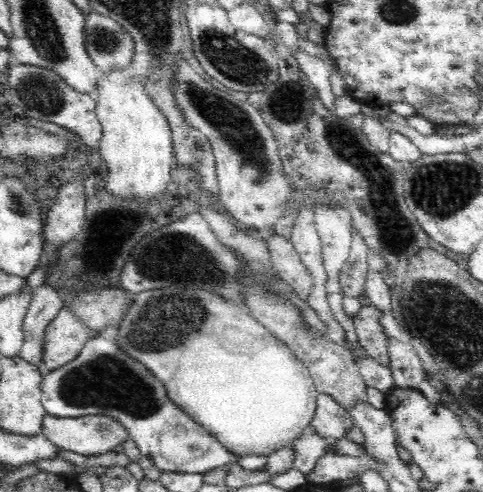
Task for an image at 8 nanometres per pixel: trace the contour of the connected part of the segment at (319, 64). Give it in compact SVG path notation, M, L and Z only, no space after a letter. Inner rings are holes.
M296 48L295 59L300 65L301 71L306 74L309 81L318 91L324 106L334 110L337 96L332 93L332 84L329 81L330 75L334 67L331 59L321 59L314 55L310 55L302 48Z

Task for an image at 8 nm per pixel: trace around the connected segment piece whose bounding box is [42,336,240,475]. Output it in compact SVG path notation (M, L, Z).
M92 336L83 346L80 354L72 362L60 366L57 370L44 373L42 382L42 405L48 415L57 418L80 418L82 416L106 416L122 425L130 439L137 445L140 453L152 459L155 465L164 472L193 472L205 474L213 468L237 463L240 455L226 450L210 430L196 423L188 413L180 409L168 397L164 383L154 376L154 373L112 341L101 337Z

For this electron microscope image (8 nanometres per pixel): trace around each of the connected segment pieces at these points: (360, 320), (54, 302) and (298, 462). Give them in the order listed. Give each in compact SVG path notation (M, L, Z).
M364 305L353 318L359 344L367 350L377 363L388 366L389 338L381 323L383 311L376 306Z
M48 283L34 290L23 324L24 342L19 355L24 360L42 366L47 326L62 308L65 308L62 298Z
M309 428L293 442L288 444L293 449L293 467L305 475L310 474L316 466L320 457L326 456L328 452L334 451L334 440L332 438L320 437L313 429Z

